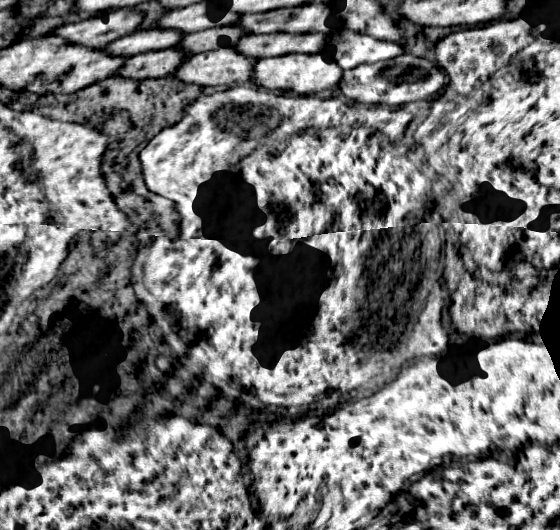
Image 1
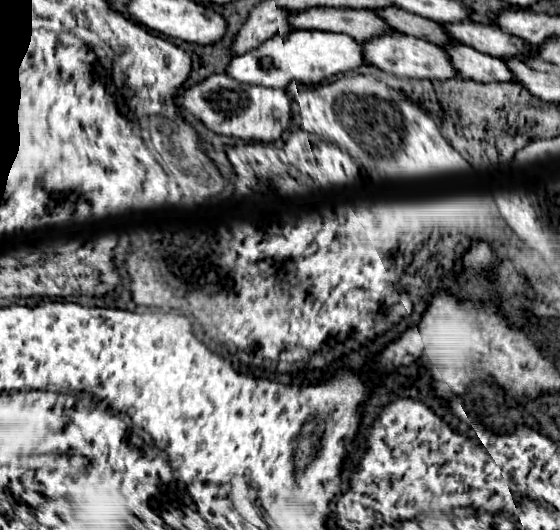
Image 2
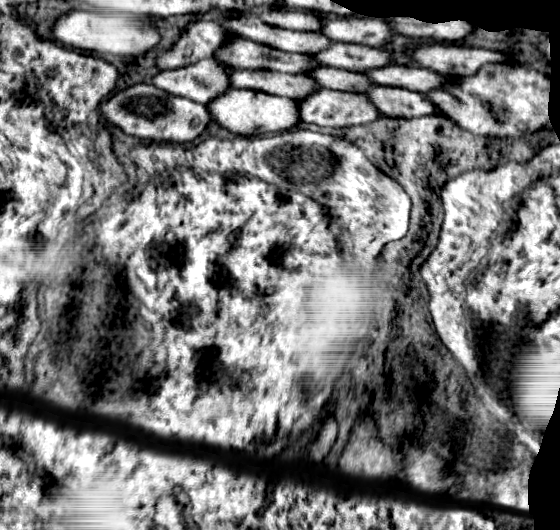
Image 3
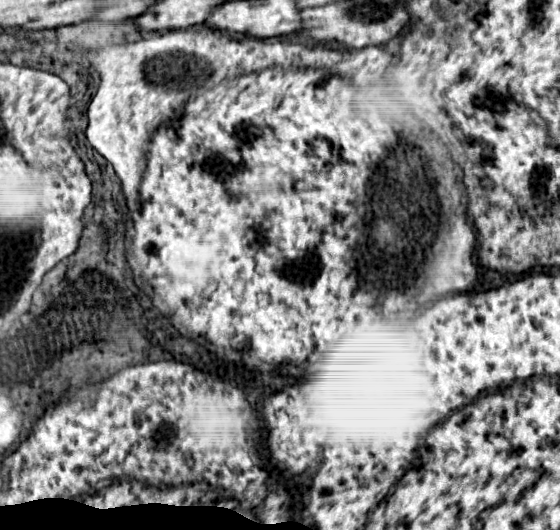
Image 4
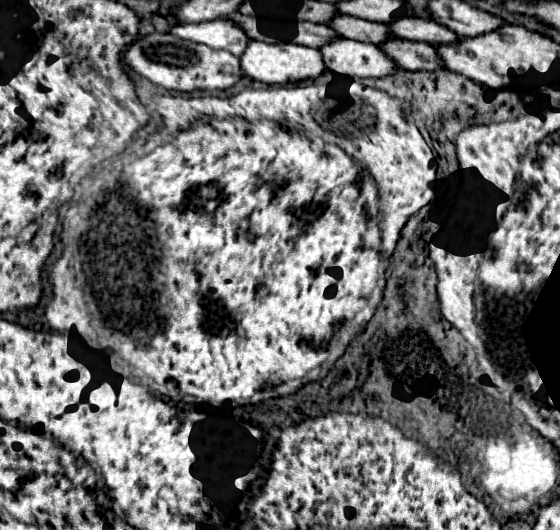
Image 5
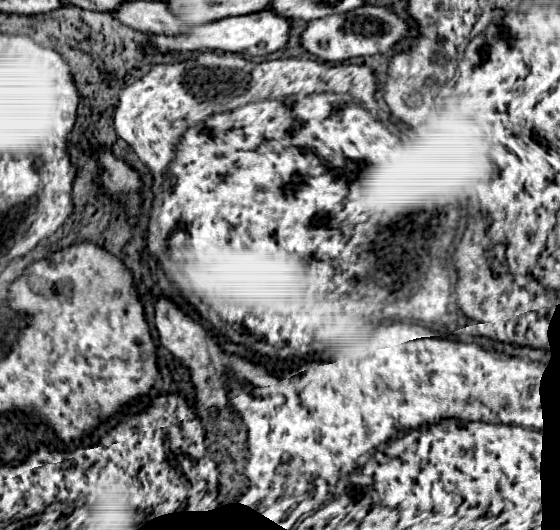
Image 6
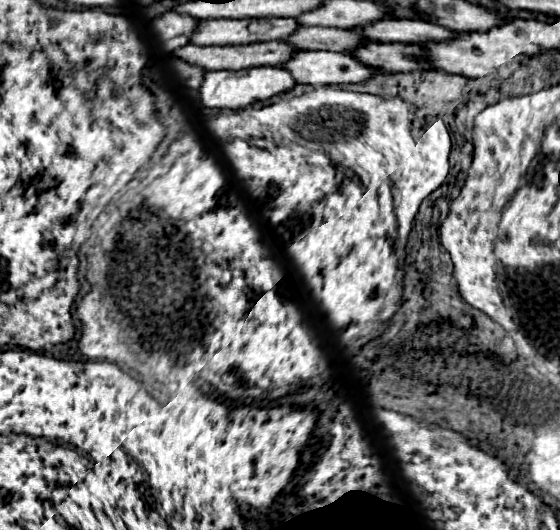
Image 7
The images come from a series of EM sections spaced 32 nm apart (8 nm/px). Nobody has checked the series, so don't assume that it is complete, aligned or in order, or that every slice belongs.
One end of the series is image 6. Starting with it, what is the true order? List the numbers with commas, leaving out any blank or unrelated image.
6, 2, 3, 1, 5, 7, 4

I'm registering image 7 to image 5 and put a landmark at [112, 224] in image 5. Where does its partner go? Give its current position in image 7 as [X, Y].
[141, 251]

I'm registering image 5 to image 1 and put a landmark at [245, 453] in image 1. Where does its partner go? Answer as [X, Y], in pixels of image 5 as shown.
[274, 442]

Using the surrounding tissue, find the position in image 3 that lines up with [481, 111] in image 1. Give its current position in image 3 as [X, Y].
[53, 140]

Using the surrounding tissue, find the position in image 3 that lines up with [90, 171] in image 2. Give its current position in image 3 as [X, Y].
[21, 175]

